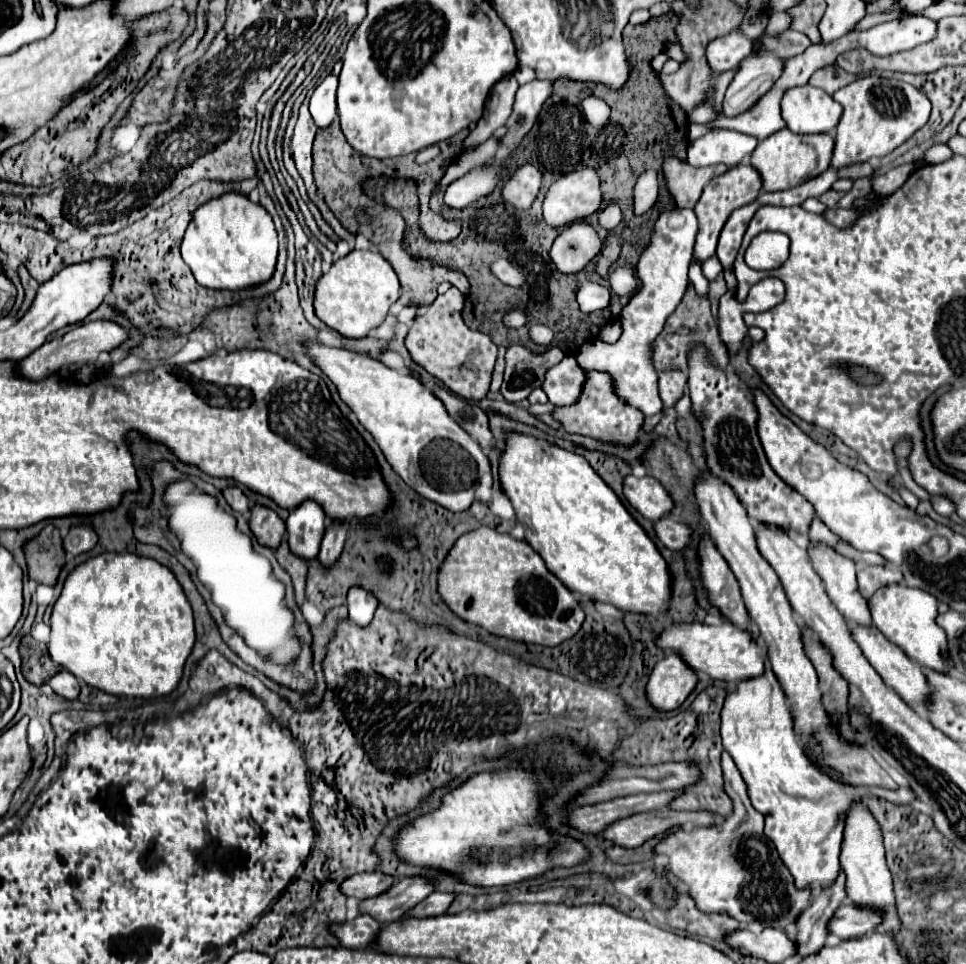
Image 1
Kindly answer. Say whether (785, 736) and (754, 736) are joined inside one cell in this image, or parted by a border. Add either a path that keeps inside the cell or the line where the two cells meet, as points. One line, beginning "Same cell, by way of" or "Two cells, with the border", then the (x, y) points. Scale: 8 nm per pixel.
Same cell, by way of (770, 738)

